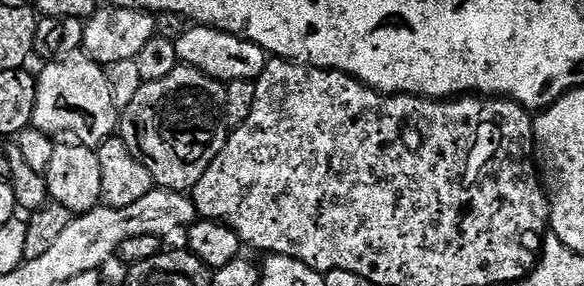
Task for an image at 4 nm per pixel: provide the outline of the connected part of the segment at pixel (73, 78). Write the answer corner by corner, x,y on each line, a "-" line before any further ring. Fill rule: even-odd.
85,54
65,56
63,60
51,60
46,69
37,73
38,89
36,90
36,110
34,111
33,127
41,132
57,134
67,132
79,145
97,146
103,140
115,135
120,124
120,109
112,102
112,90
108,86
106,68

